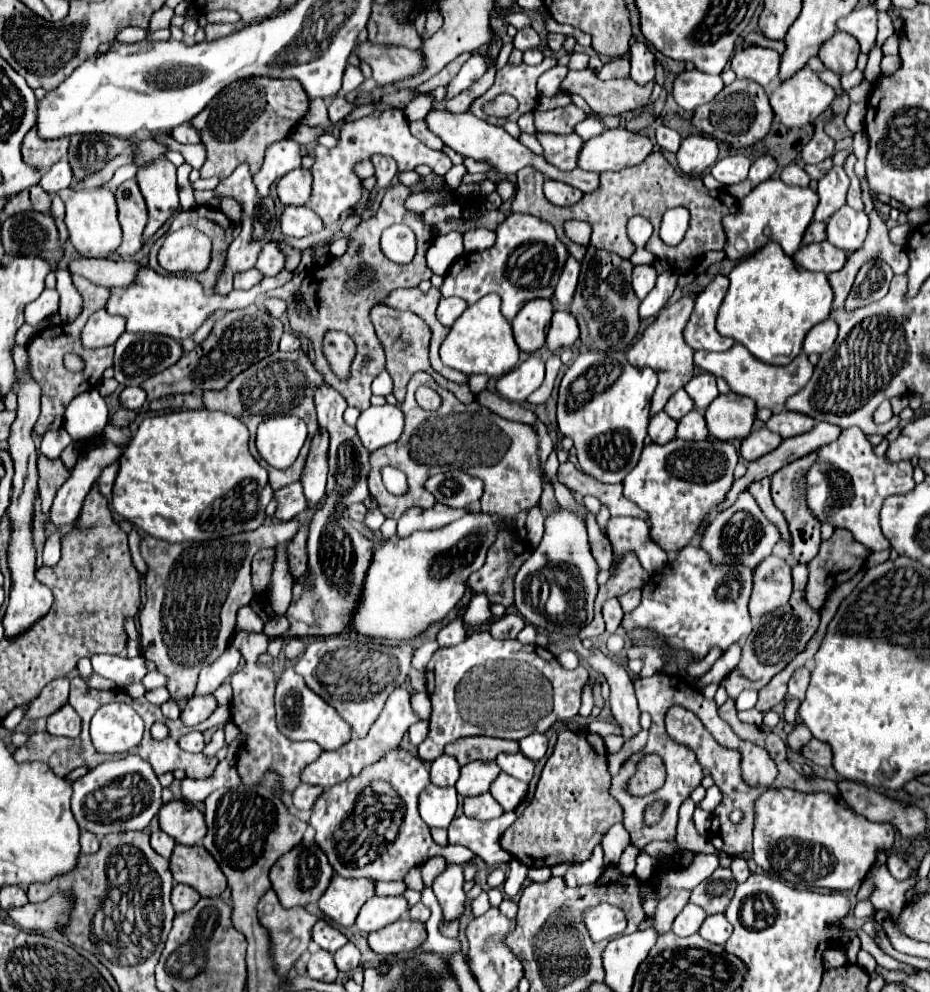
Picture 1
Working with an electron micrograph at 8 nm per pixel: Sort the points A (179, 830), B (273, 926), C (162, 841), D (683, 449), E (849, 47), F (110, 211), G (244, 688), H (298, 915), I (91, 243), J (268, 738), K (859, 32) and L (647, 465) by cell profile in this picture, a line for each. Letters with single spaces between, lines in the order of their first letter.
A
B H
C
D L
E
F I
G J
K

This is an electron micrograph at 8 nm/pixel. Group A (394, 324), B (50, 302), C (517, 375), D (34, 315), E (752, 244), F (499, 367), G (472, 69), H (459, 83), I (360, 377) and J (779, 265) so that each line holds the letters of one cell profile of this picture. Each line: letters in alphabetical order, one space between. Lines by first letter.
A
B D
C
E
F
G H
I
J

